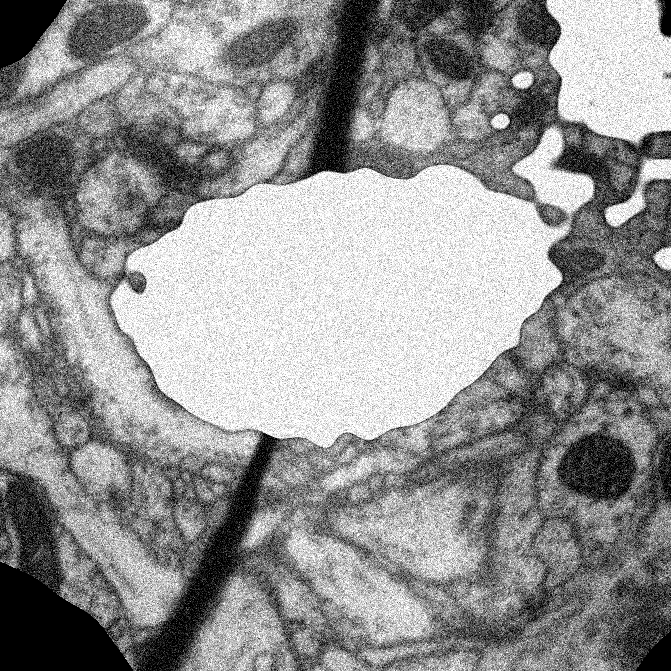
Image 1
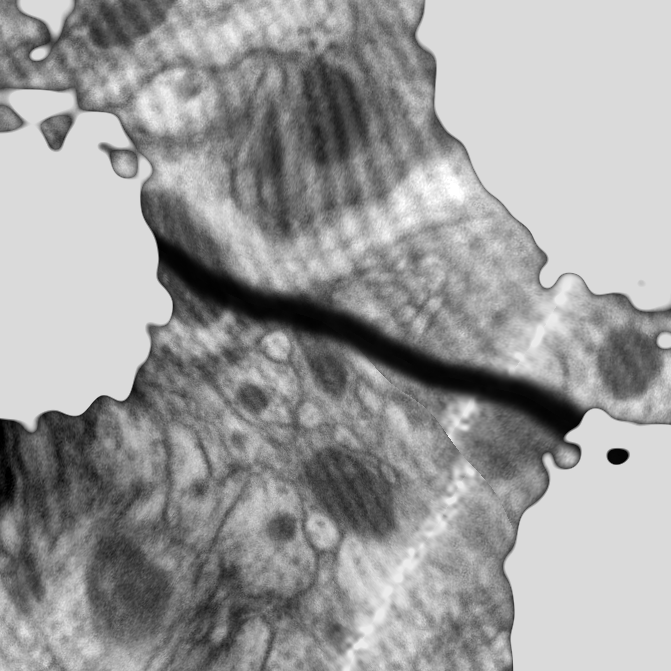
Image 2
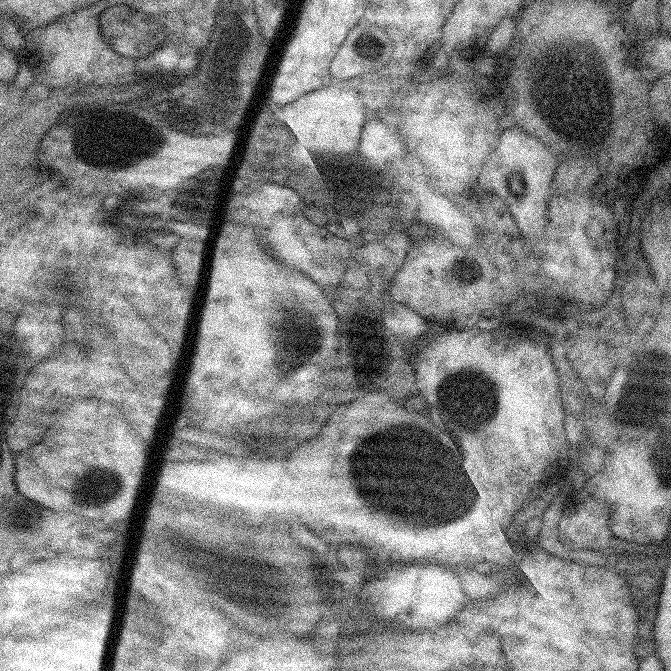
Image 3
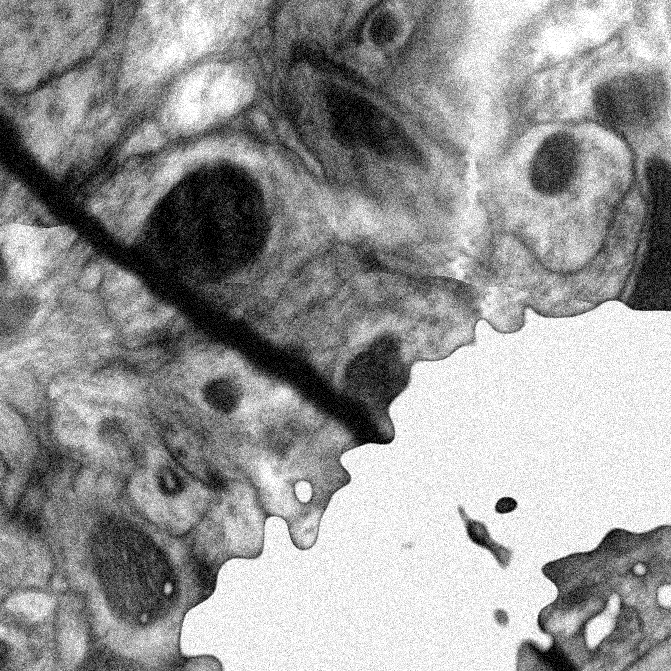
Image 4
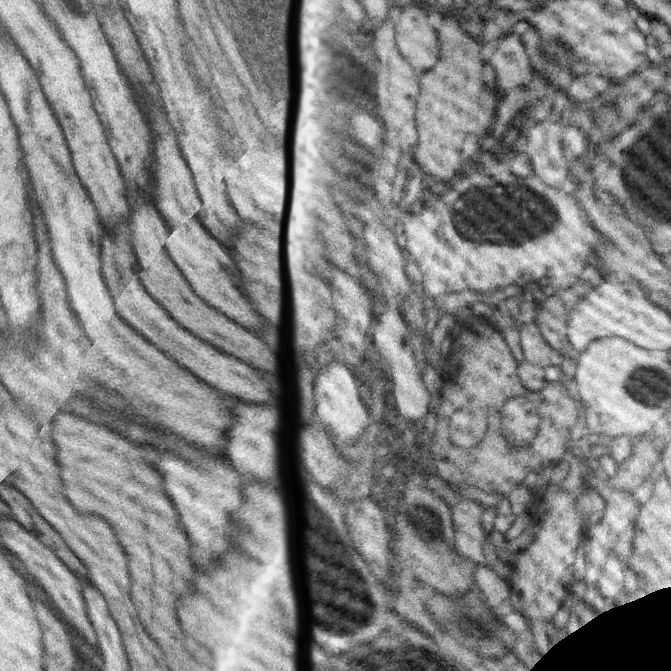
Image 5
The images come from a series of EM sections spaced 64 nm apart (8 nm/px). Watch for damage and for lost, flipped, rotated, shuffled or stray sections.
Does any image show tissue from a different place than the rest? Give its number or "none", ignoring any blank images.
5

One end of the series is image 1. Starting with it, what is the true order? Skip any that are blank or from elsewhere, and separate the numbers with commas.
1, 2, 3, 4

